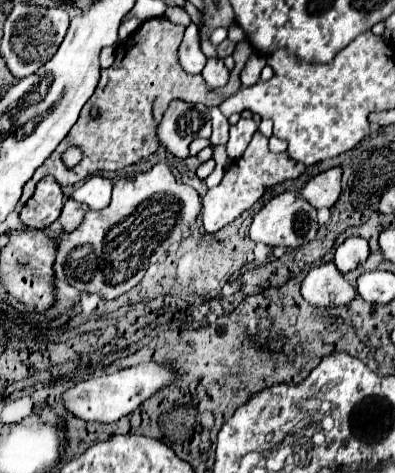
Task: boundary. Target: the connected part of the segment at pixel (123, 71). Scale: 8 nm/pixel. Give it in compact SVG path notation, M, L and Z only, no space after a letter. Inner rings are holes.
M160 16L142 22L142 26L130 38L118 44L114 64L100 72L100 82L96 86L96 92L84 104L82 114L74 124L70 136L66 136L66 140L62 140L62 144L54 150L54 156L50 156L50 160L46 160L46 164L42 164L38 172L34 172L30 184L26 184L24 188L22 202L26 202L32 196L36 184L48 174L54 176L60 186L72 186L92 176L98 170L104 172L122 170L124 166L136 164L138 160L154 154L160 148L156 134L158 124L174 98L194 104L202 102L206 106L218 106L222 100L238 92L238 88L242 86L240 84L242 54L236 52L236 68L234 72L230 72L230 82L226 84L226 88L212 90L206 86L202 76L186 74L178 64L178 56L174 56L174 50L180 48L182 36L184 36L182 26L172 24L168 18ZM92 108L98 110L98 118L90 116ZM72 146L78 146L82 150L82 160L74 168L68 168L62 162L62 154Z

